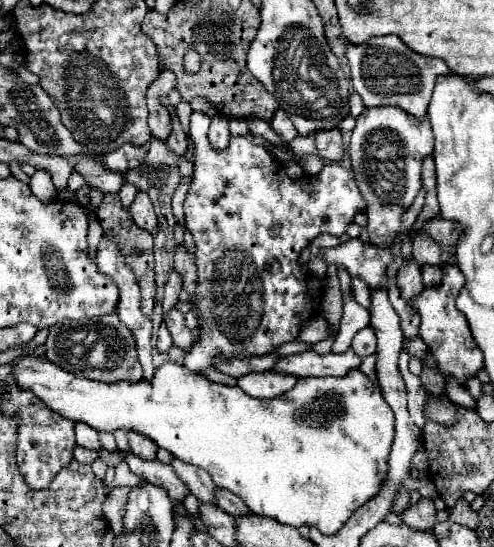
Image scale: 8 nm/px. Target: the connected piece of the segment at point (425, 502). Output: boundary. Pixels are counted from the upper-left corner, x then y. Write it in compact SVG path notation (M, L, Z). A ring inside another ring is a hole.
M421 498L401 514L403 522L413 530L431 530L435 526L435 506L429 498Z

